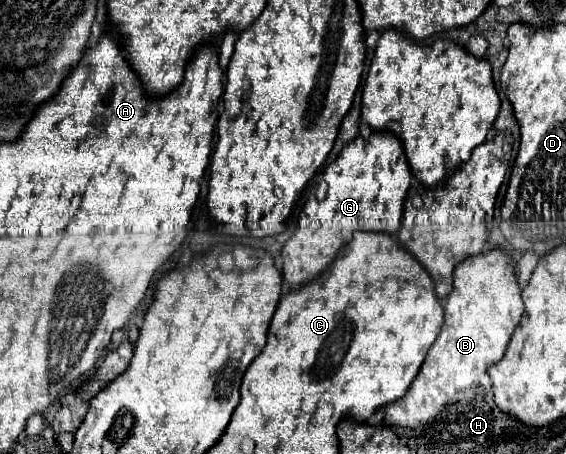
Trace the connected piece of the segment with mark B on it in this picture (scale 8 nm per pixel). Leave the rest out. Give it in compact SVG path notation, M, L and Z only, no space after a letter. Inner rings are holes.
M501 249L469 255L455 267L453 289L445 301L443 329L427 353L405 397L385 407L385 423L417 427L431 421L447 405L467 399L479 385L479 377L497 363L523 317L523 299L513 261Z

